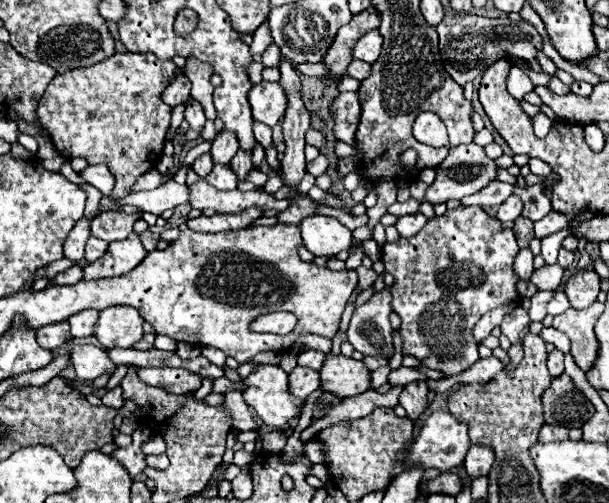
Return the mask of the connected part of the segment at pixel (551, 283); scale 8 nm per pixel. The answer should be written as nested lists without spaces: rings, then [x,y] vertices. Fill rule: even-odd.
[[[544,265],[532,273],[532,283],[536,285],[536,291],[554,291],[560,287],[562,275],[564,269],[560,269],[560,265]]]

